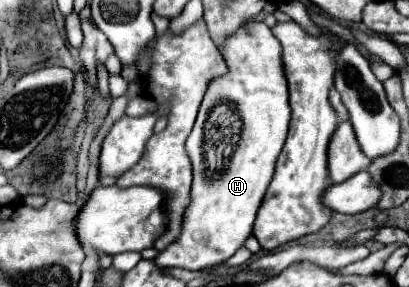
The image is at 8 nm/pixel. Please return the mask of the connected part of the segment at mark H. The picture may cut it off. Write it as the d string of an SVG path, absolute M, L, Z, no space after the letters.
M264 22L244 24L236 34L224 42L224 60L228 64L228 76L210 82L206 96L202 100L196 124L186 140L186 150L194 166L192 182L192 204L186 208L182 234L166 250L154 258L162 268L184 268L184 270L204 270L226 262L244 240L252 234L252 224L264 192L272 180L276 158L284 146L290 122L288 106L288 84L282 64L282 46L274 38L272 30Z

